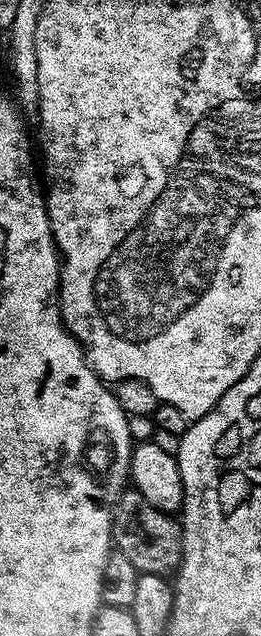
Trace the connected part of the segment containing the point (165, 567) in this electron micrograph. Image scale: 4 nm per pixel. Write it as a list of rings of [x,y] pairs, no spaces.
[[[127,489],[119,497],[112,518],[113,546],[124,553],[141,574],[170,577],[177,572],[182,563],[182,524],[173,514],[148,505],[139,491]]]

